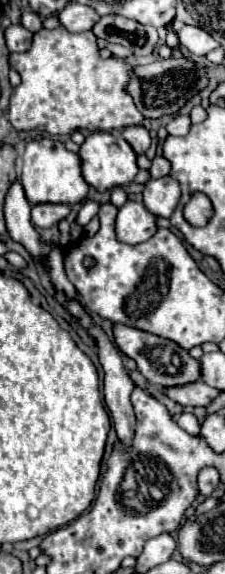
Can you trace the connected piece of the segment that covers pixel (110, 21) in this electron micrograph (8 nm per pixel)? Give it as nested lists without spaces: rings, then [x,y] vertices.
[[[102,16],[92,28],[98,38],[130,48],[136,56],[150,56],[158,46],[158,30],[124,16]]]

